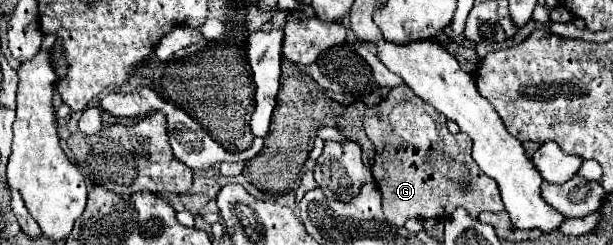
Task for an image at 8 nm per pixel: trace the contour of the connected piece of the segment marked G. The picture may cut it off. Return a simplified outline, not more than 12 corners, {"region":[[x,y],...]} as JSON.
{"region":[[394,87],[364,117],[386,221],[504,211],[470,137]]}

